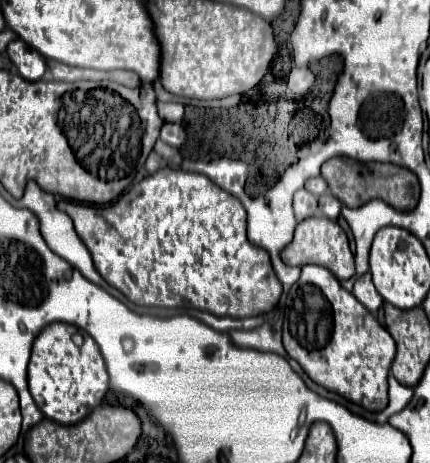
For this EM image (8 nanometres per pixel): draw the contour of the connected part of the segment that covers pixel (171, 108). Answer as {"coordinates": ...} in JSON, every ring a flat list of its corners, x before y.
{"coordinates":[[158,102,157,109,159,116,164,122,182,122,185,108,180,103,175,102]]}

